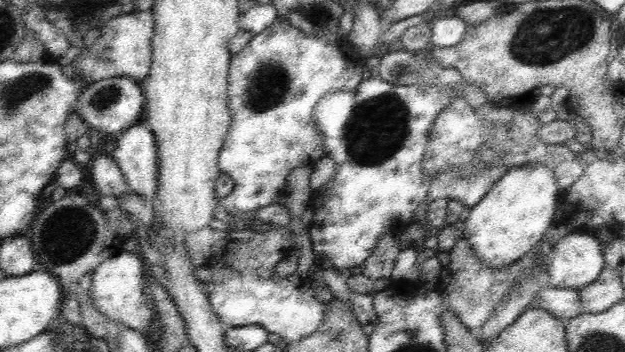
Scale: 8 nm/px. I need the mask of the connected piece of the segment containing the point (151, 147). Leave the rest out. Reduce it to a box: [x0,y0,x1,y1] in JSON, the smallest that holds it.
[111,119,160,201]

